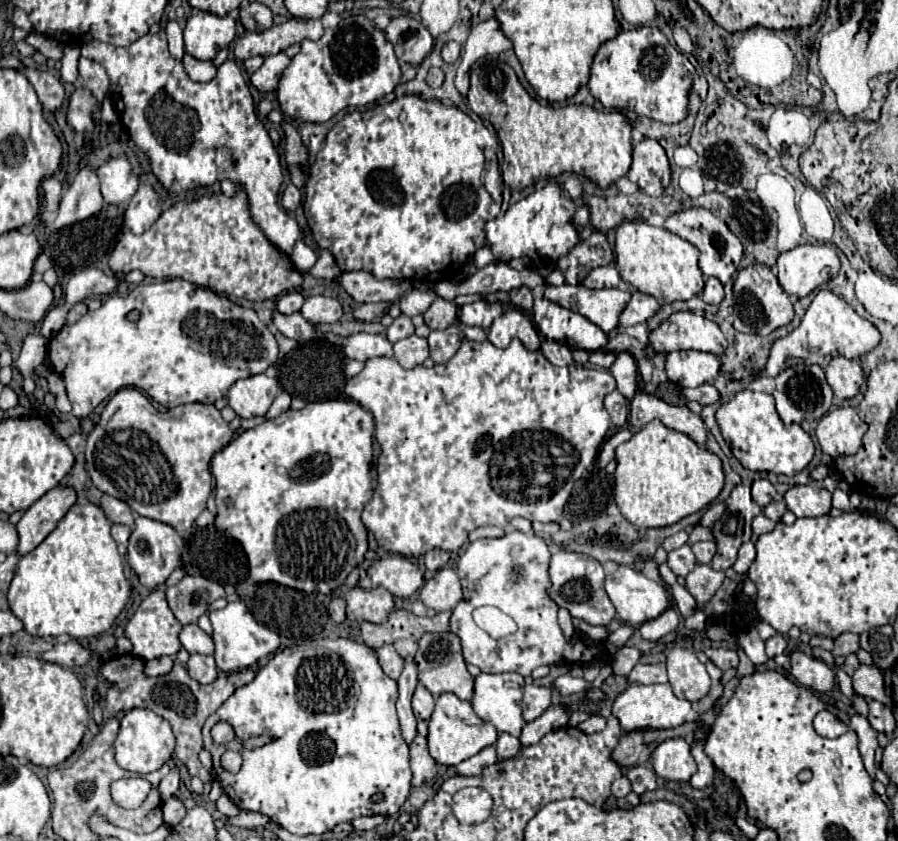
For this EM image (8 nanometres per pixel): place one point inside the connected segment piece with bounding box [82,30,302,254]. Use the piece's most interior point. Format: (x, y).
(181, 125)

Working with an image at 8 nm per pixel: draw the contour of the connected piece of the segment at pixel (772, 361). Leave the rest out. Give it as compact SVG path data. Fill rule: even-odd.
M820 290L812 300L810 308L806 310L800 326L788 336L774 342L766 368L764 372L760 372L760 376L774 378L794 364L818 364L824 368L832 360L832 356L860 358L872 348L876 348L876 344L880 344L880 332L872 322L858 316L852 306L846 304L846 300L842 300L834 292Z

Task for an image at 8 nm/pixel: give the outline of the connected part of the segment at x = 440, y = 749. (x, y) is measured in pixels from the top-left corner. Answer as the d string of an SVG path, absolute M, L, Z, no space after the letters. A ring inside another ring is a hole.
M442 694L438 700L436 700L436 708L434 708L434 714L430 718L430 730L428 730L428 748L430 748L430 754L432 758L438 762L438 764L444 764L444 766L456 766L460 764L462 760L478 754L480 750L488 748L488 746L494 746L498 740L498 732L492 724L480 720L470 702L466 700L460 700L458 696L454 694Z

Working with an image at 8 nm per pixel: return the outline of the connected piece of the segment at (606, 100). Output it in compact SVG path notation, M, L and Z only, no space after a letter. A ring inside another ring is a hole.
M658 28L620 30L616 38L604 42L594 58L588 88L604 108L634 110L640 116L664 124L682 122L688 116L688 92L696 70L690 60L678 52Z

